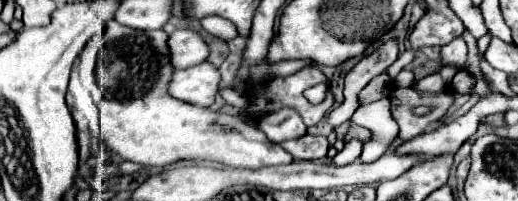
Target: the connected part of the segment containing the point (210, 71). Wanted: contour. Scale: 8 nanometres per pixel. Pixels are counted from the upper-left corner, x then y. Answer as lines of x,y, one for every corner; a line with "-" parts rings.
203,61
189,69
177,69
169,85
169,93
185,103
209,107
213,105
215,95
219,91
219,81
219,69
209,61

